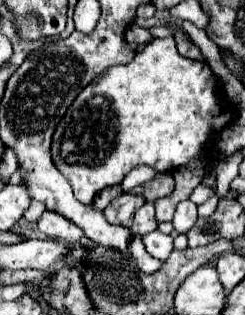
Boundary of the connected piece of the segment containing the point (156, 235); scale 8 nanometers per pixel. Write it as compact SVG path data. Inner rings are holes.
M153 231L149 235L143 237L143 243L145 243L145 249L149 255L165 261L171 251L173 251L173 237L171 235L163 235L161 231Z

